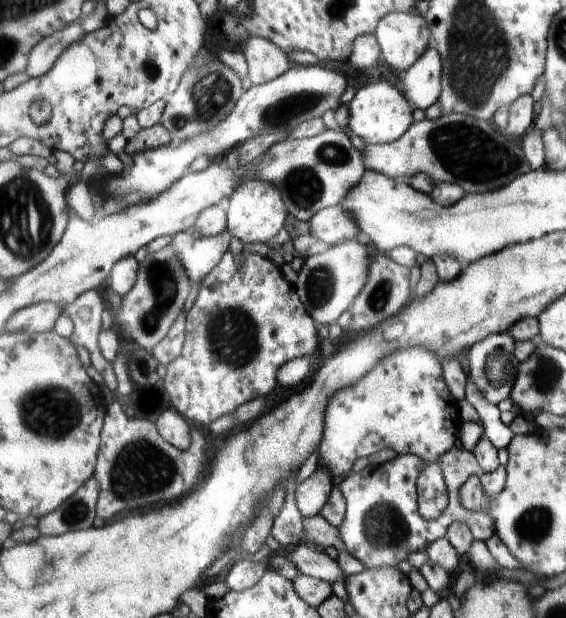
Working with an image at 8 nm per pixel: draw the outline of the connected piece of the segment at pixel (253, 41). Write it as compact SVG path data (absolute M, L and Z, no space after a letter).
M250 37L244 49L244 57L250 67L248 79L252 81L252 87L266 85L282 77L294 65L290 55L286 55L278 45L270 43L264 37Z

